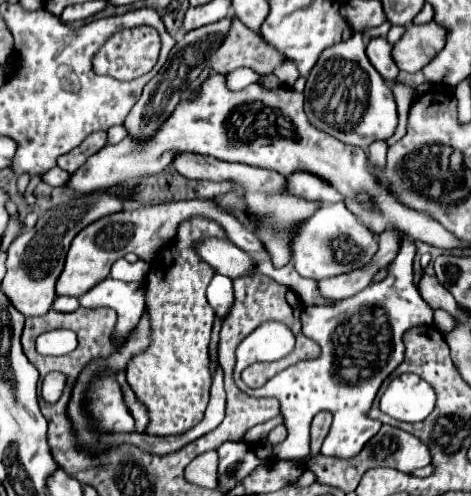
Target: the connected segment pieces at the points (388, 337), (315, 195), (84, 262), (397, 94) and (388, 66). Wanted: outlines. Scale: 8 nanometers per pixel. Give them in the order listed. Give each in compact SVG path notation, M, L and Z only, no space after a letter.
M404 236L404 246L400 246L400 254L388 266L388 276L372 286L372 294L362 292L362 298L340 300L336 306L306 306L302 314L302 332L306 338L320 344L320 356L288 366L270 378L262 388L250 390L240 378L240 372L252 364L252 336L240 344L242 348L238 346L238 362L234 368L236 386L246 394L272 396L280 402L280 412L284 416L288 436L284 442L272 446L272 456L276 460L296 460L310 454L306 452L310 420L322 410L328 410L334 416L332 428L320 450L322 456L350 460L360 454L364 444L380 430L382 422L368 418L368 412L380 384L404 360L402 334L412 326L432 324L434 316L434 310L424 306L424 300L420 298L412 278L414 252L416 248L412 240Z
M290 174L288 176L288 192L304 196L308 200L322 200L322 202L342 202L340 194L328 184L324 184L314 174Z
M196 198L190 202L170 202L170 204L158 204L158 206L146 204L146 206L130 208L130 210L112 214L112 216L104 216L102 220L96 220L78 232L78 236L72 240L72 246L66 254L64 270L58 276L56 296L76 296L78 298L78 296L86 294L98 282L108 278L112 264L118 258L126 256L128 252L134 252L144 262L152 262L158 256L158 252L164 250L164 246L168 246L168 242L172 242L178 226L184 220L190 220L196 216L212 220L216 224L222 224L222 230L226 232L228 240L232 240L244 252L248 252L248 254L264 252L264 246L258 240L258 236L254 236L254 232L250 228L240 224L238 218L232 218L232 214L222 210L214 198L204 198L204 200Z
M394 82L392 84L392 91L394 92L395 101L397 104L398 126L392 138L388 138L388 142L386 142L388 146L396 144L396 142L398 142L398 140L400 140L400 138L406 134L408 111L416 92L411 87L398 82Z
M374 38L366 46L366 54L372 62L372 66L380 72L380 76L386 82L394 82L398 76L398 66L392 62L392 44L386 42L386 38Z

